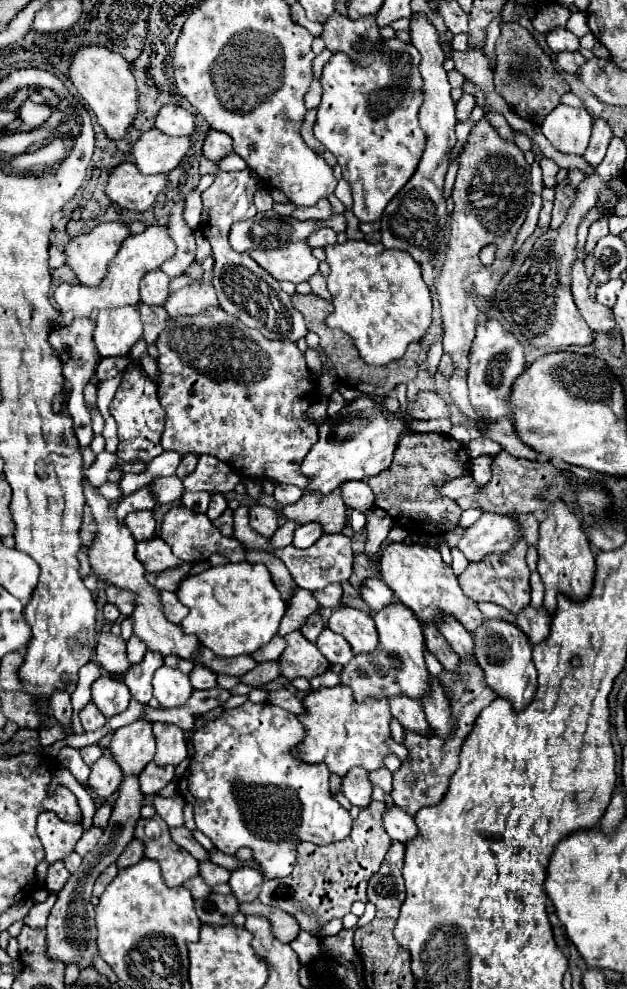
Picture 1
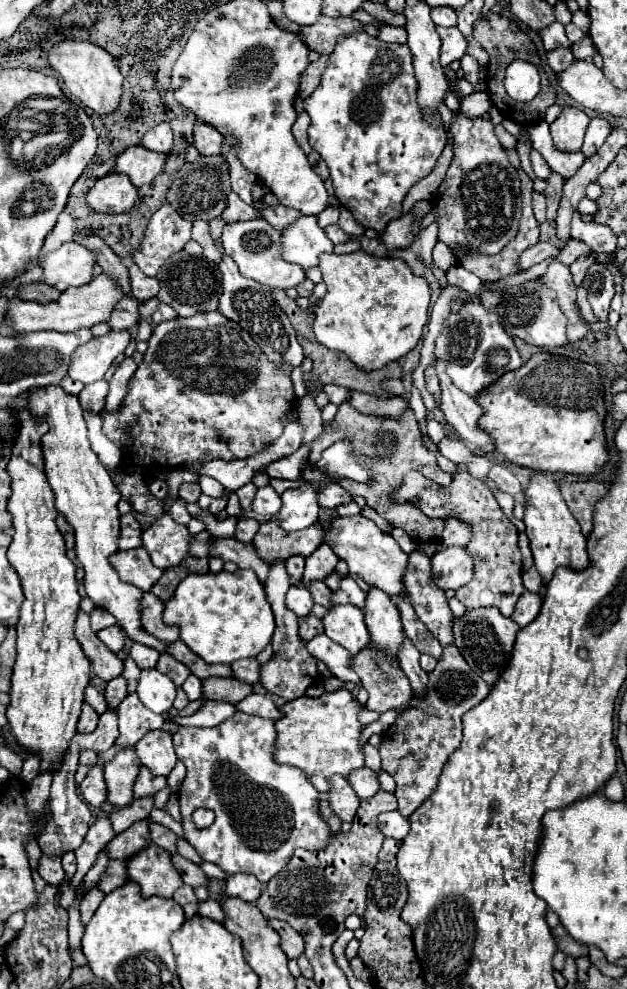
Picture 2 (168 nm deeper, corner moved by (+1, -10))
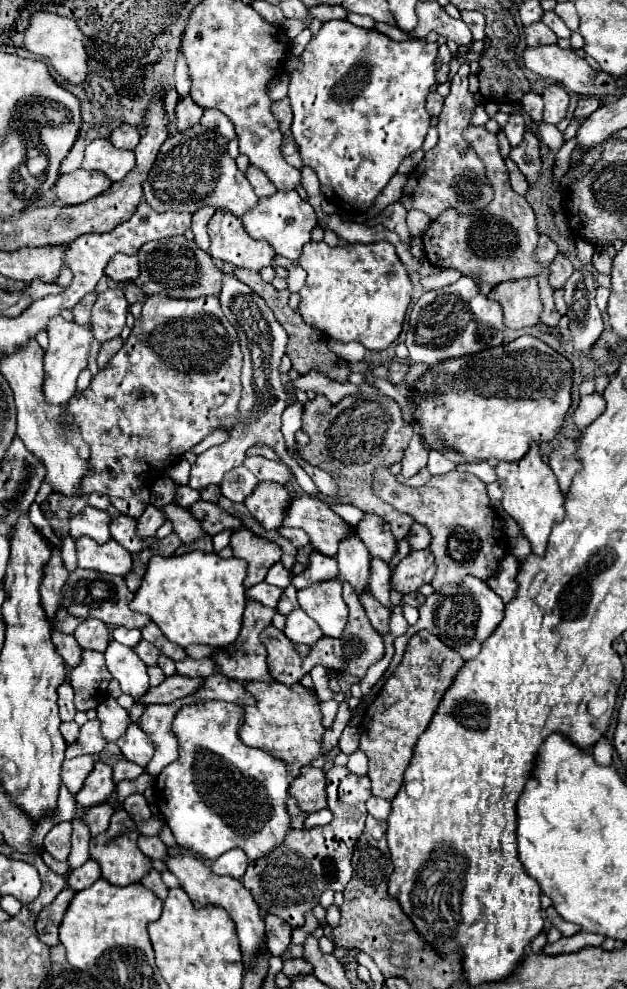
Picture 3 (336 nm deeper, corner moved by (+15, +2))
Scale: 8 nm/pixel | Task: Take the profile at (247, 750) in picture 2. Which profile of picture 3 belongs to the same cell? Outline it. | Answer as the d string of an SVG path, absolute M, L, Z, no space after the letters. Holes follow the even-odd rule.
M211 700L185 706L173 720L173 730L179 740L179 758L155 778L159 812L171 828L177 844L205 860L215 860L231 848L241 848L249 860L257 860L281 846L289 830L289 814L285 810L289 780L285 762L265 754L263 750L245 746L239 740L241 722L243 708L235 704Z

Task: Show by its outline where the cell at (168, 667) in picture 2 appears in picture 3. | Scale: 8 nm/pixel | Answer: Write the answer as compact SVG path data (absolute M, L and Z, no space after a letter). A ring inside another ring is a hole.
M141 640L141 642L133 648L133 652L141 658L141 662L145 662L145 666L155 666L155 664L157 664L157 658L159 658L159 654L161 654L153 644L149 644L149 642L145 642L145 640Z

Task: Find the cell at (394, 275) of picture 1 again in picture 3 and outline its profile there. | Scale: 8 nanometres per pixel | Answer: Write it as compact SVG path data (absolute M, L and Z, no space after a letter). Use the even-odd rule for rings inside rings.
M307 242L303 246L299 264L307 270L307 282L299 292L301 316L307 324L313 324L319 332L337 338L339 342L357 340L367 350L385 350L401 334L413 286L393 244L375 242L375 244L349 244L331 248L325 242Z

